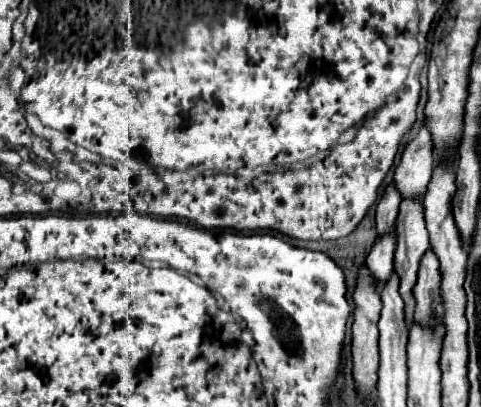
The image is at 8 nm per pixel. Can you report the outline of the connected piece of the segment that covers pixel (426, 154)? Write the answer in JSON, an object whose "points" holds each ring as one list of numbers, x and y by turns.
{"points":[[421,123,419,133,405,145,401,161,395,169,395,185,403,197,425,197,427,183,435,165,435,155,431,149,431,133]]}

